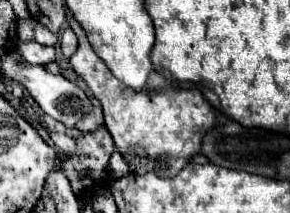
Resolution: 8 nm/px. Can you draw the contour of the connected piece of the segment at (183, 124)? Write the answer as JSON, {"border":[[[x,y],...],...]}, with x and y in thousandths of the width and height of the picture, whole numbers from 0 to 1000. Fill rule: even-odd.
{"border":[[[252,80],[238,99],[238,127],[259,146],[272,183],[272,221],[245,268],[245,315],[272,362],[286,362],[328,465],[341,465],[355,502],[362,596],[376,606],[397,662],[397,700],[417,718],[431,765],[452,784],[466,822],[493,822],[514,803],[528,803],[548,831],[610,822],[652,765],[652,746],[686,718],[700,634],[734,596],[734,502],[707,474],[693,427],[610,418],[583,399],[576,371],[555,362],[541,333],[514,352],[507,418],[459,427],[452,408],[431,408],[431,390],[390,362],[362,296],[328,258],[293,174],[293,146]]]}

